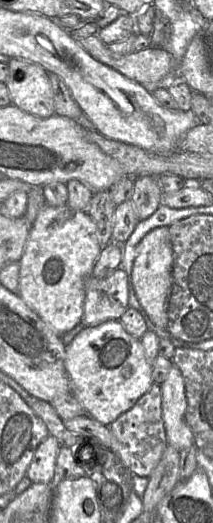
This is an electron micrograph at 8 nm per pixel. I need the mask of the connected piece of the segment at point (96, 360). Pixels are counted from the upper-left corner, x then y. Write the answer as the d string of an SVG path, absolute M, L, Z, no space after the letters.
M117 320L84 327L66 346L65 369L71 392L85 413L107 427L131 409L154 384L151 365L147 363L140 340L130 335Z

